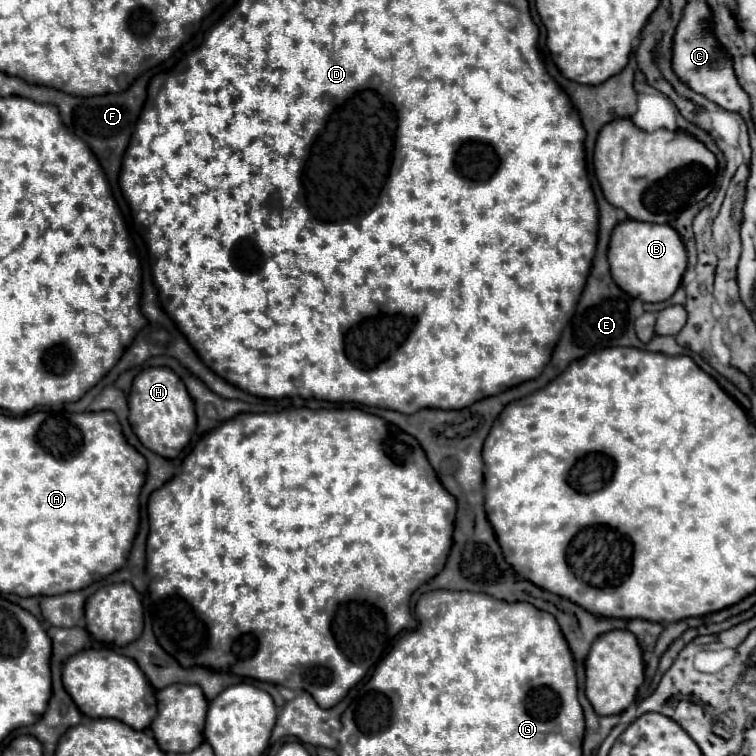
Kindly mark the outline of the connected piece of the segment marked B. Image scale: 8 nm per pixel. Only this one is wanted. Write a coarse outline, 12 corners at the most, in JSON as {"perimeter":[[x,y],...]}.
{"perimeter":[[614,227],[610,275],[648,303],[670,299],[688,257],[674,227]]}

